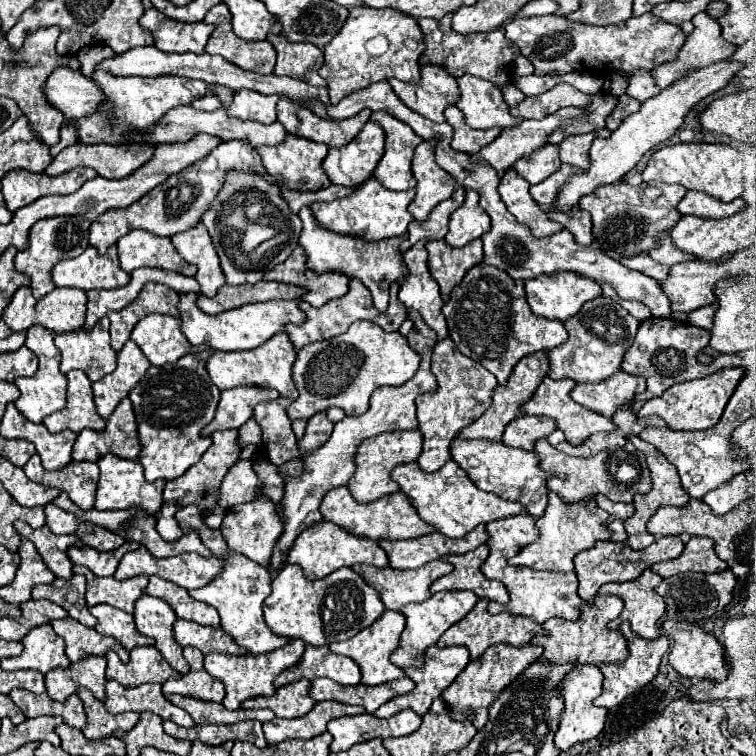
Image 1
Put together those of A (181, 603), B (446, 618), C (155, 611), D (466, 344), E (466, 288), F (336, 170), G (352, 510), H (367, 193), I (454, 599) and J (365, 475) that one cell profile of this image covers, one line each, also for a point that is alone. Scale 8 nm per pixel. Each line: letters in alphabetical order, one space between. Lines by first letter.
A
B I
C
D E
F
G
H
J

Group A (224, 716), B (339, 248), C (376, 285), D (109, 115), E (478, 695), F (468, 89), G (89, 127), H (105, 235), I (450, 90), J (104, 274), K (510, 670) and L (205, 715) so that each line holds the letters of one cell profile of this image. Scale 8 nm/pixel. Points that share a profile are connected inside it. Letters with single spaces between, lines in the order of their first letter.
A L
B C
D G
E K
F
H
I
J

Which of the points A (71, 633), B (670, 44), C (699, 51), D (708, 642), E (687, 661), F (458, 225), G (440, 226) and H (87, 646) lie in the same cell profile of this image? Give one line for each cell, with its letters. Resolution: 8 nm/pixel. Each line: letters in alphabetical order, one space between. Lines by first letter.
A H
B
C
D E
F
G

